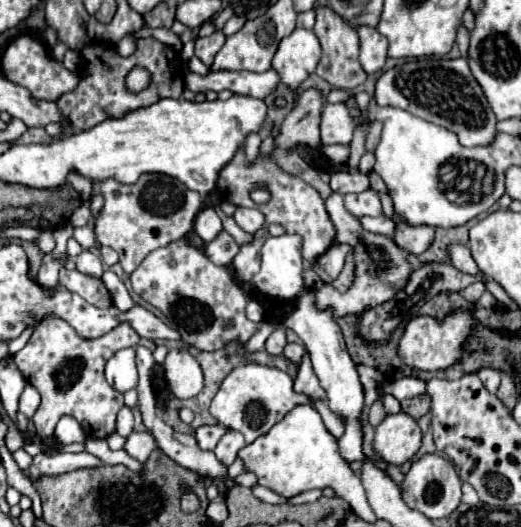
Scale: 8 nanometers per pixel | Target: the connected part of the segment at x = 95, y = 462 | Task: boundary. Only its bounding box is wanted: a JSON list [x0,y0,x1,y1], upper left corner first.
[25,452,103,480]

